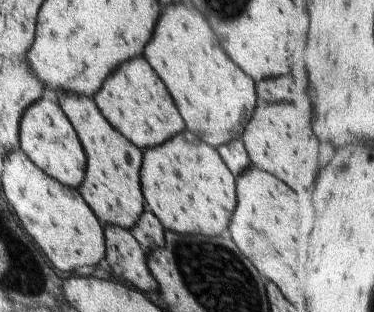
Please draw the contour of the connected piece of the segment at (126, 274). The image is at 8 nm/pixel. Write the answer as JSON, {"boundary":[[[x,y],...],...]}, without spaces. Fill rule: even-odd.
{"boundary":[[[104,225],[103,230],[107,249],[105,257],[114,277],[134,285],[147,296],[157,296],[158,282],[146,265],[147,254],[130,230],[116,225]]]}

